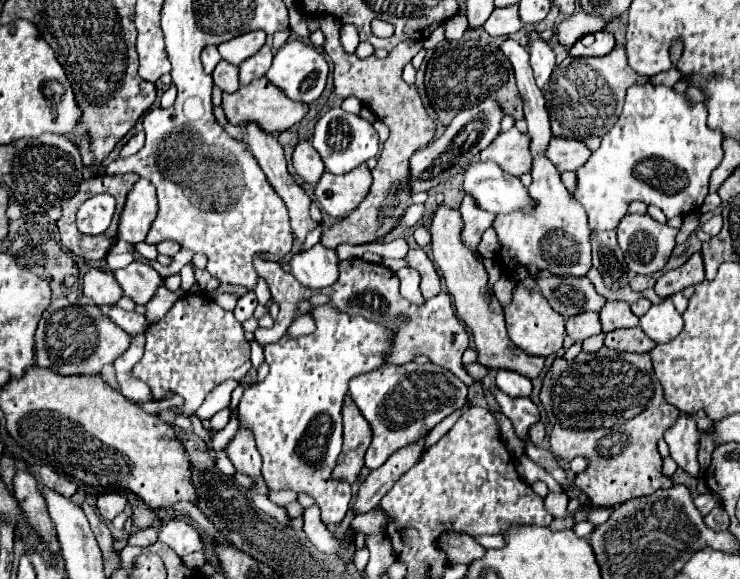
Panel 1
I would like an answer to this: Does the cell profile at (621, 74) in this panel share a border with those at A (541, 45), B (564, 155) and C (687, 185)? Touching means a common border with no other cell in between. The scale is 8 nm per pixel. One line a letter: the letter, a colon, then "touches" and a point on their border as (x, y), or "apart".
A: touches (549, 76)
B: touches (569, 137)
C: touches (621, 110)

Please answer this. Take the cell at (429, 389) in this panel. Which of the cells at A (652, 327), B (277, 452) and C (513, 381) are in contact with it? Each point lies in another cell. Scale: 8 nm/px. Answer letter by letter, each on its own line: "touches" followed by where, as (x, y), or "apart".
A: apart
B: touches (360, 375)
C: apart

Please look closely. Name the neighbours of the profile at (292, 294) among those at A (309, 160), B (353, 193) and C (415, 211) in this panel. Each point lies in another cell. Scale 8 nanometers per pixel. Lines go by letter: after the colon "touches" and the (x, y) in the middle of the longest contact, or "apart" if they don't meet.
A: apart
B: apart
C: apart

